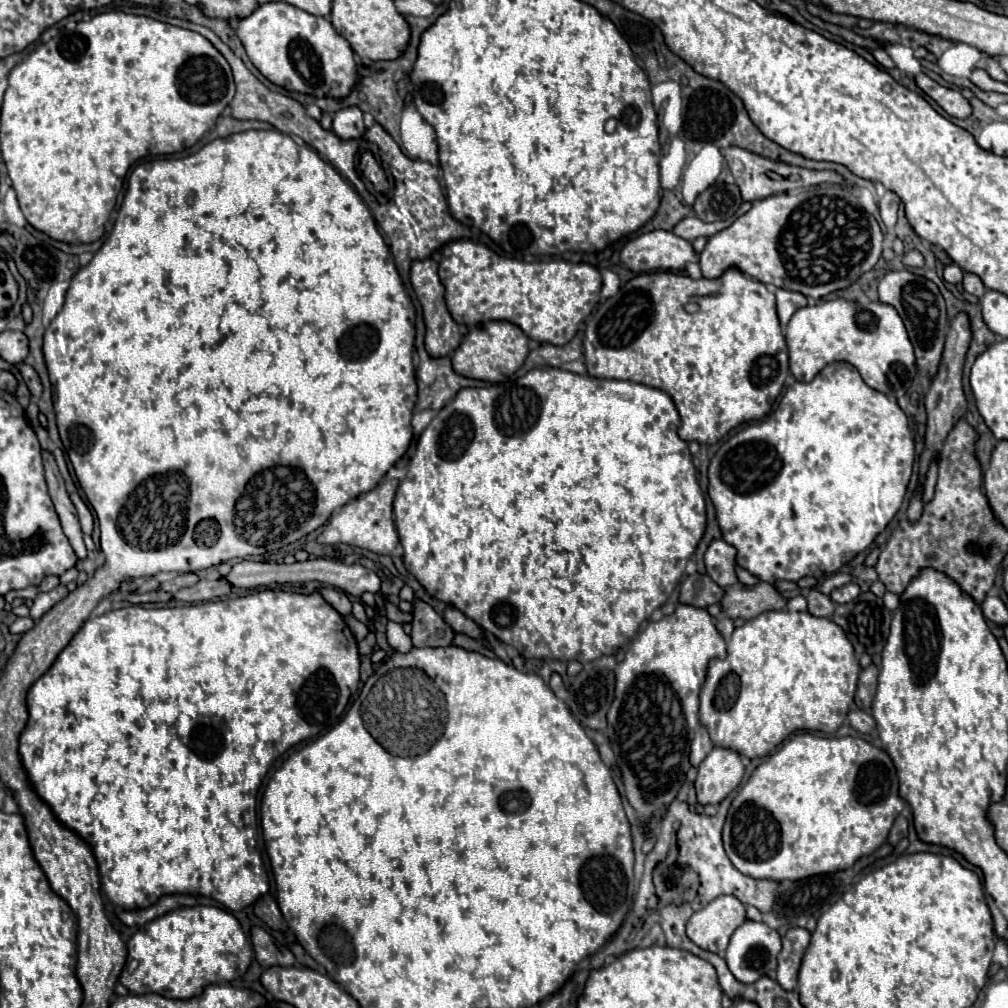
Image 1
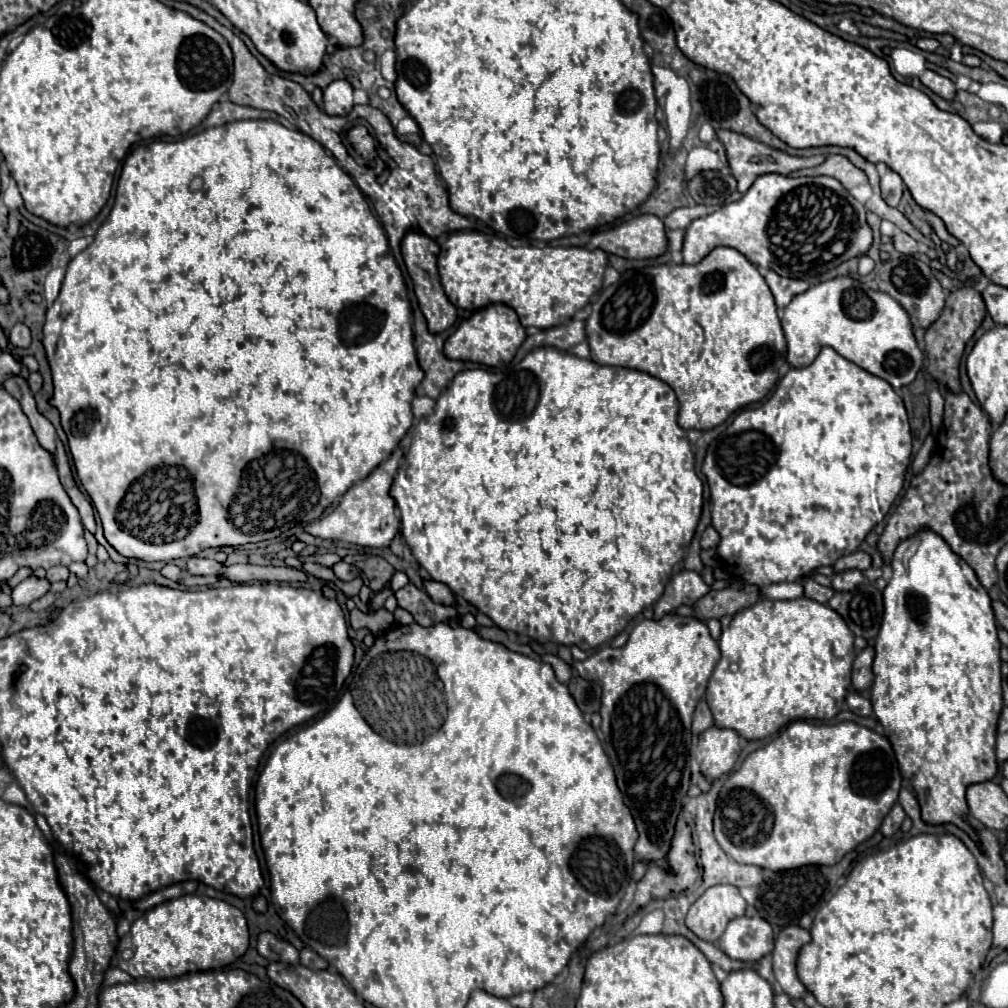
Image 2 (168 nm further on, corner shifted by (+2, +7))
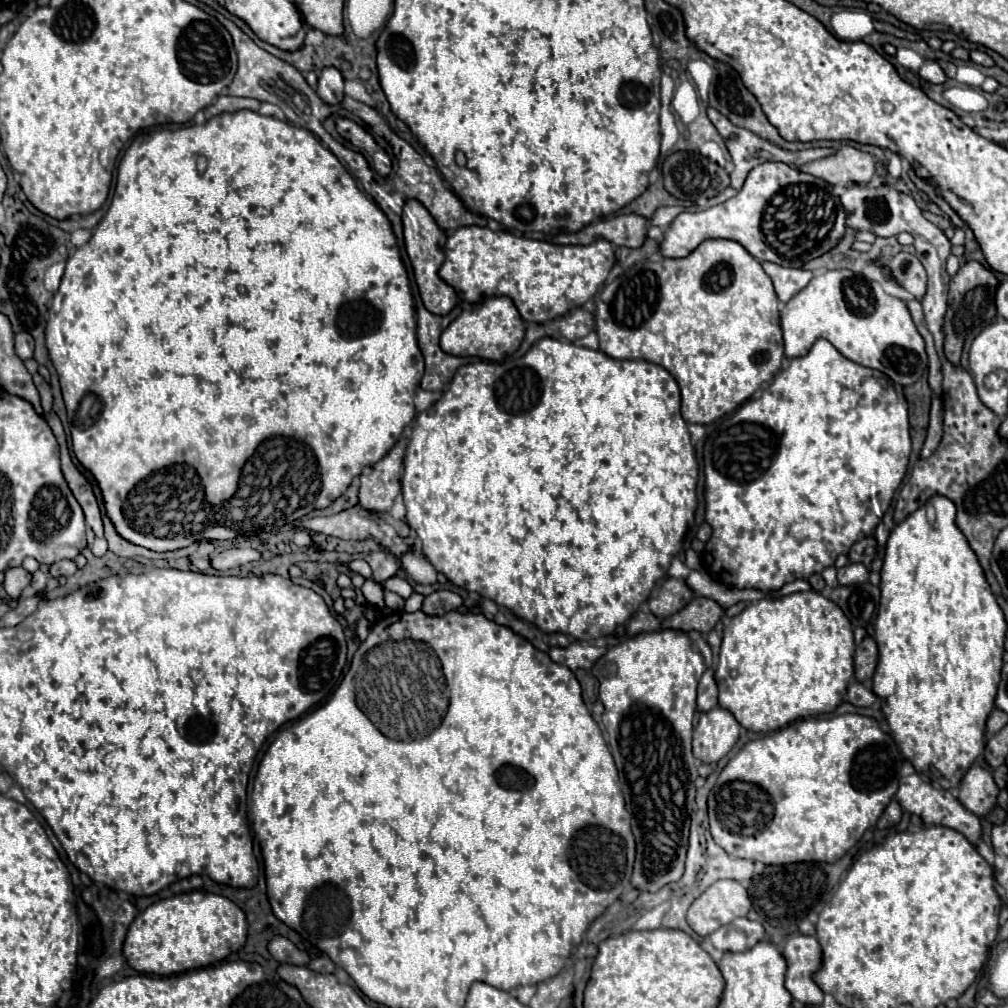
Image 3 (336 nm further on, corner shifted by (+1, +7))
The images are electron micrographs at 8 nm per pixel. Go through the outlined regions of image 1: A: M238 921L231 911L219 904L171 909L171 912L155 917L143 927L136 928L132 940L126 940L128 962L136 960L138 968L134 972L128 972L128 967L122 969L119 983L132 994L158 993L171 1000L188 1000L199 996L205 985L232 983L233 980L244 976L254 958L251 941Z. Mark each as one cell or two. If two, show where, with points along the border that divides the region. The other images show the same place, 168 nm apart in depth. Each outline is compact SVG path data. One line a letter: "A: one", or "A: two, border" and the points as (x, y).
A: one

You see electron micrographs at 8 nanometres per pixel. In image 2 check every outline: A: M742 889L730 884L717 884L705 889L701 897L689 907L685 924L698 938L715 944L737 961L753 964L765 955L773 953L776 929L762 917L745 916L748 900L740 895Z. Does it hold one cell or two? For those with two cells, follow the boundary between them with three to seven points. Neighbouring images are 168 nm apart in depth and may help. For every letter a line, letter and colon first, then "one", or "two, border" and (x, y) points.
A: two, border (744, 916), (734, 918), (725, 927), (716, 944)

